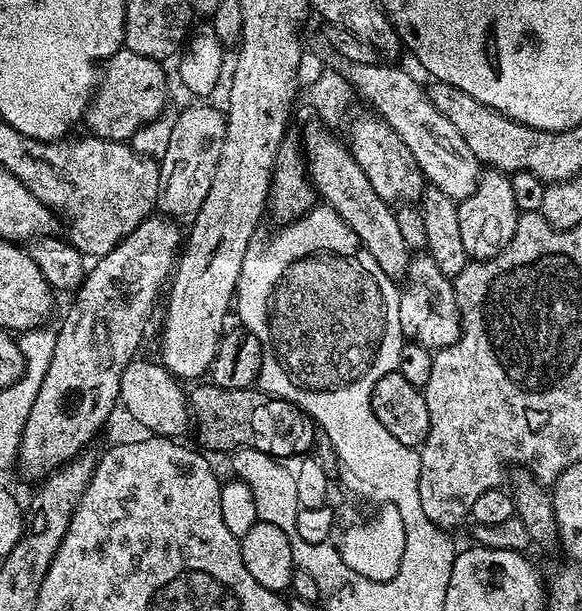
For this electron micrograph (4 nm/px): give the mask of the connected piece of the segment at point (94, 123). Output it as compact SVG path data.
M121 46L110 58L103 60L102 74L98 79L98 86L88 103L88 109L84 113L83 122L93 136L97 139L112 139L115 143L131 140L139 133L142 126L154 122L166 111L168 103L168 75L164 72L165 64L158 59L142 57L142 53L134 53L129 47Z

